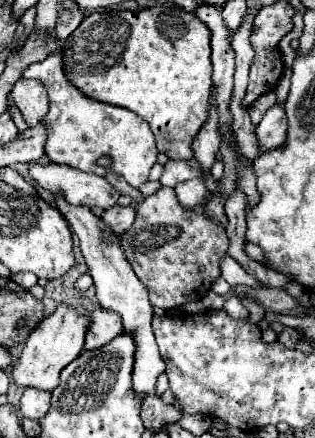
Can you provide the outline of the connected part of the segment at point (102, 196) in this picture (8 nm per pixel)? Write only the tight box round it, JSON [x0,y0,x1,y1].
[28,163,120,209]

